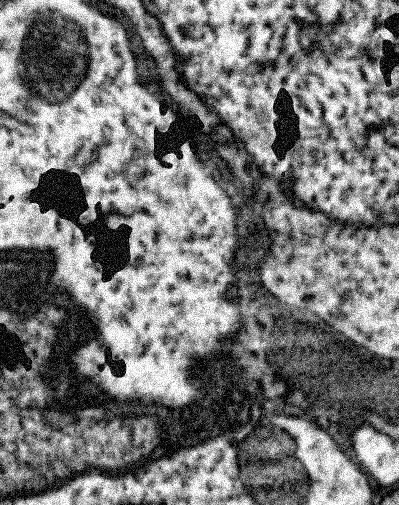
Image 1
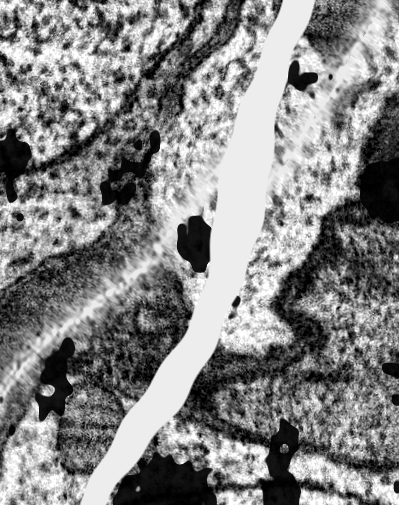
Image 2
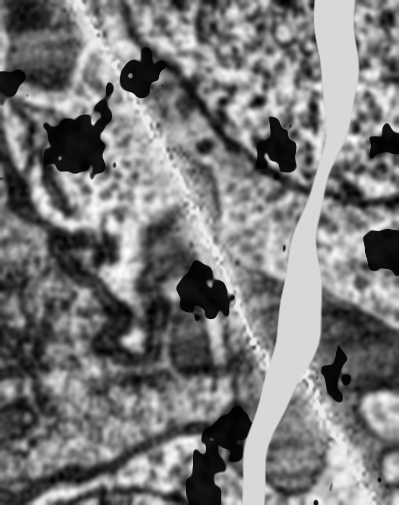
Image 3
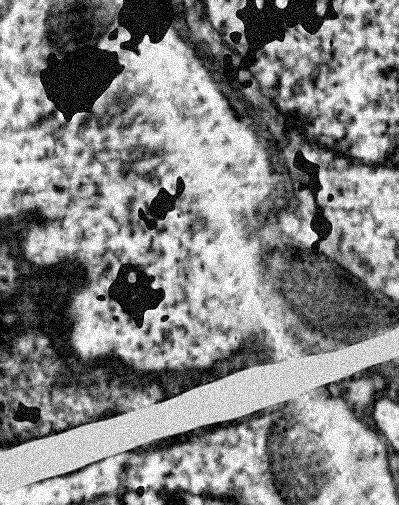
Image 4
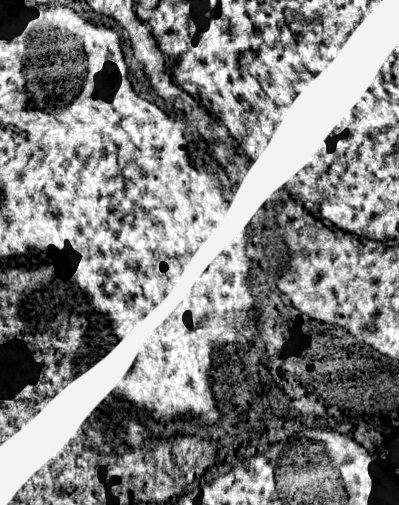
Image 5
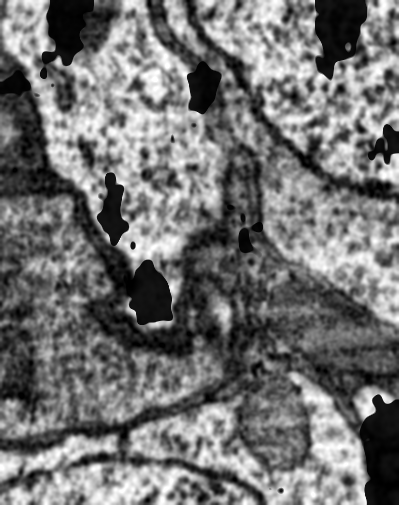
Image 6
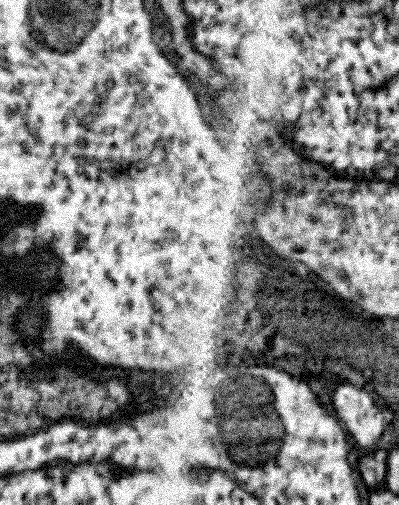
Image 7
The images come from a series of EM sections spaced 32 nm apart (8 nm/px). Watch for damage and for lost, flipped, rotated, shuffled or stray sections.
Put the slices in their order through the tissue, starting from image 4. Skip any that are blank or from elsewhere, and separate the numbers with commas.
4, 7, 1, 5, 2, 6, 3

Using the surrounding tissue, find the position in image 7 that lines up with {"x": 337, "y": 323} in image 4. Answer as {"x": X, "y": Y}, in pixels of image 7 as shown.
{"x": 311, "y": 330}

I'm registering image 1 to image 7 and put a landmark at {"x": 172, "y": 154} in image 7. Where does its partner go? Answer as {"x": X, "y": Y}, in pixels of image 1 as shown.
{"x": 175, "y": 194}

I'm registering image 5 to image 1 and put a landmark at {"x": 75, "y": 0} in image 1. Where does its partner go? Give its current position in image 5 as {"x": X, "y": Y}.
{"x": 73, "y": 14}

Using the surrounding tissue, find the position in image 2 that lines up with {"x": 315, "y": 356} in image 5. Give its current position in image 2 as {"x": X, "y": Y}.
{"x": 79, "y": 291}

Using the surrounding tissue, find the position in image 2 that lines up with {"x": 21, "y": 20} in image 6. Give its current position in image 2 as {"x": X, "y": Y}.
{"x": 387, "y": 43}

